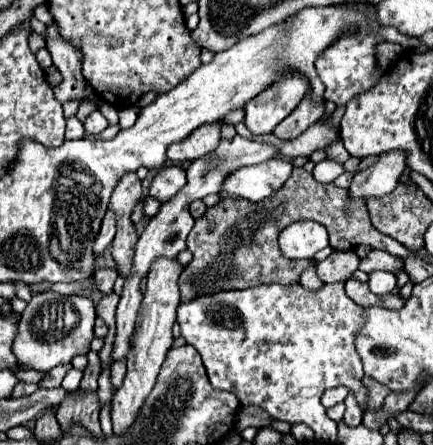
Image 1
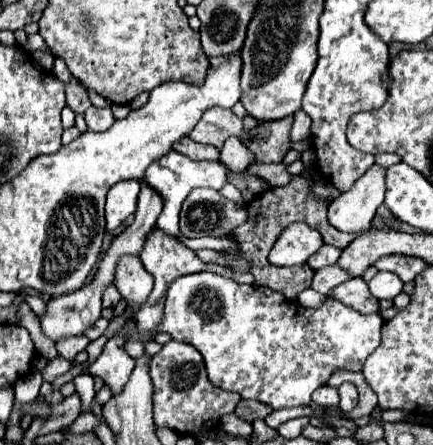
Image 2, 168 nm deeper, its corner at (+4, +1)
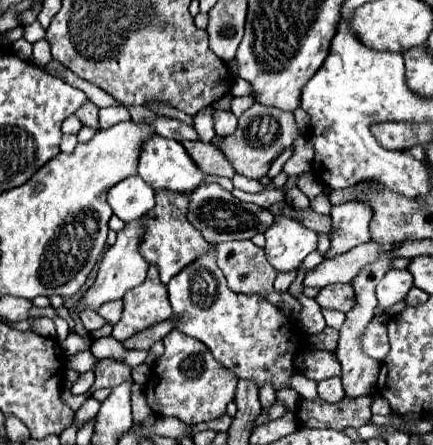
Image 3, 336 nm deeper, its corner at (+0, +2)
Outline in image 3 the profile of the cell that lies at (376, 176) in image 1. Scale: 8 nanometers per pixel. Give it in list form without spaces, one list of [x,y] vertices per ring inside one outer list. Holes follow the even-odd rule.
[[[353,200],[337,204],[331,210],[331,218],[333,218],[333,238],[331,238],[333,250],[329,252],[329,258],[339,256],[357,244],[371,240],[369,224],[373,218],[373,208],[367,202]]]

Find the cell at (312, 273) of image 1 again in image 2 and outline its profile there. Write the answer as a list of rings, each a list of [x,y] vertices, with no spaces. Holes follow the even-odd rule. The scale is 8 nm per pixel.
[[[305,289],[301,295],[299,295],[299,303],[303,305],[303,307],[311,307],[311,309],[317,309],[319,305],[323,305],[323,301],[325,301],[327,297],[325,295],[321,295],[321,293],[317,293],[317,291],[313,291],[313,289]]]

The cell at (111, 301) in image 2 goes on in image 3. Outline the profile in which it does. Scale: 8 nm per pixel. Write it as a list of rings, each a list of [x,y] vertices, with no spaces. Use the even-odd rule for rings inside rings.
[[[113,300],[113,302],[107,302],[103,304],[103,308],[99,308],[99,314],[109,322],[109,324],[115,324],[119,320],[123,312],[123,302],[121,300]]]

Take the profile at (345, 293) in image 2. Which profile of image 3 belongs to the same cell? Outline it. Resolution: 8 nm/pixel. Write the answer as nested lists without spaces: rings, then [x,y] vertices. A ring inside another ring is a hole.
[[[331,284],[319,290],[315,300],[321,308],[349,312],[355,306],[355,288],[351,284]]]

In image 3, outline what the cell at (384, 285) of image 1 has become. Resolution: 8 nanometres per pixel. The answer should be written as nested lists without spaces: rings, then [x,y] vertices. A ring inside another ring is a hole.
[[[389,270],[377,284],[377,300],[383,314],[393,304],[401,302],[411,286],[413,286],[413,276],[407,270]]]

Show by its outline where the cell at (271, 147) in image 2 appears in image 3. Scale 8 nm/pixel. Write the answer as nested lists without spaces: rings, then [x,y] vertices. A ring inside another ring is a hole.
[[[255,102],[247,112],[241,114],[235,134],[221,140],[221,150],[237,174],[243,174],[247,178],[261,178],[269,172],[273,160],[283,150],[287,150],[297,136],[299,136],[299,132],[297,132],[291,112],[267,108],[267,106],[261,106]]]

